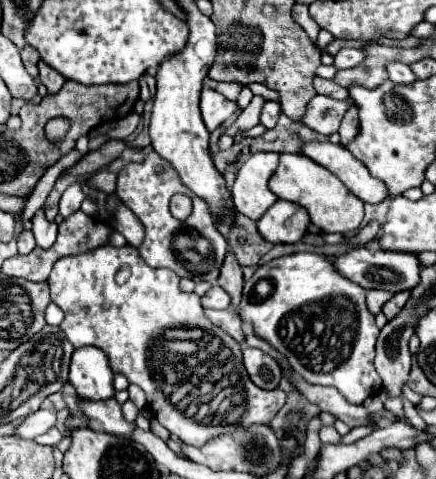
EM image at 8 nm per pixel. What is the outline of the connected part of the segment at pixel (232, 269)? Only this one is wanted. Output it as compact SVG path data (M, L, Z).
M232 252L226 254L220 276L218 276L218 284L232 296L232 306L238 306L240 296L242 296L242 266L236 262L236 258L232 258Z

